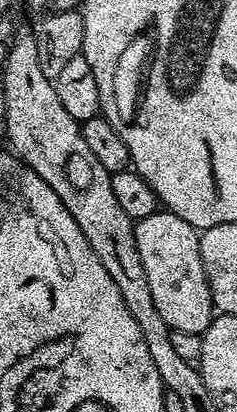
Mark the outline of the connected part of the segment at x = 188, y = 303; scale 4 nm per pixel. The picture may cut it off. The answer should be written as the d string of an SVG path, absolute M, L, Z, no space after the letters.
M165 210L153 212L134 226L136 250L140 250L140 262L144 262L144 274L148 274L148 286L152 290L152 302L160 310L160 318L175 332L201 334L213 322L216 309L204 274L204 262L200 258L199 229L184 218Z

